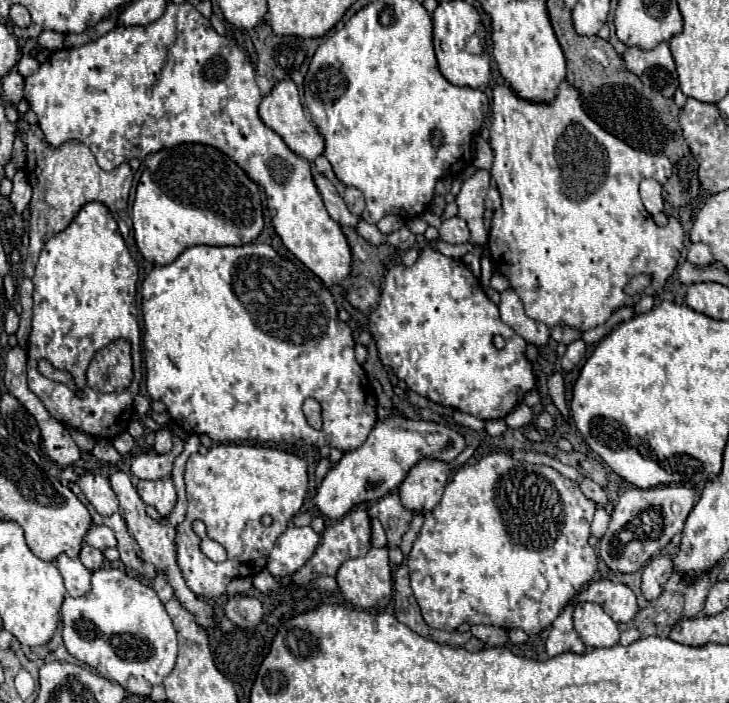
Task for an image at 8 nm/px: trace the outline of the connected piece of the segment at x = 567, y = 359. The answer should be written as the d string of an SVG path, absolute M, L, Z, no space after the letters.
M582 338L574 340L572 344L568 344L566 354L562 356L562 368L564 370L572 370L580 362L580 358L584 356L584 350L586 350L586 342Z

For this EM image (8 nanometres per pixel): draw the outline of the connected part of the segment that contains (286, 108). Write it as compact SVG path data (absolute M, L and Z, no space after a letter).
M284 78L280 80L272 90L270 94L266 94L260 102L260 108L258 108L258 114L260 114L260 120L270 128L274 130L284 142L286 146L296 152L298 156L306 158L306 160L314 160L316 156L320 156L324 152L324 140L322 136L318 134L316 126L304 116L304 108L302 108L302 102L300 102L300 96L298 96L298 88L296 84L290 80L290 78Z

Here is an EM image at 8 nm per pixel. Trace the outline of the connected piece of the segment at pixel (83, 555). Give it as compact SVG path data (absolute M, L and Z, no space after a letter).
M82 544L82 550L80 550L80 556L78 558L80 558L80 562L88 570L98 570L102 566L102 562L104 562L102 552L96 550L96 548L92 548L92 546L88 546L88 544Z

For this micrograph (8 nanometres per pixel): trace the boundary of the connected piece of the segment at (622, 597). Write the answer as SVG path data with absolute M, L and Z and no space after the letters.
M610 580L592 582L588 590L584 590L576 602L598 602L606 614L616 622L630 622L638 610L636 596L626 584L614 584Z

